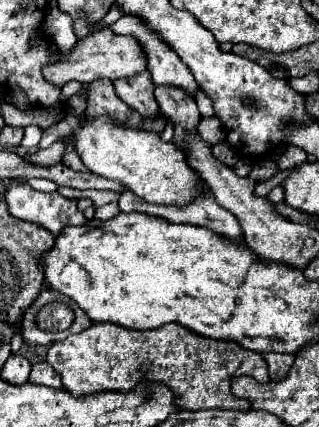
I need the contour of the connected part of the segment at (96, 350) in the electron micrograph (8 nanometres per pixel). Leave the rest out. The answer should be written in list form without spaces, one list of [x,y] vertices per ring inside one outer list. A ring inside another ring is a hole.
[[[92,323],[78,335],[50,345],[46,361],[62,377],[64,389],[72,395],[98,391],[130,391],[142,379],[168,385],[182,409],[246,409],[248,401],[230,393],[230,377],[246,375],[268,383],[268,367],[260,353],[240,347],[234,341],[202,337],[180,323],[168,323],[150,331],[122,329],[120,325]]]

